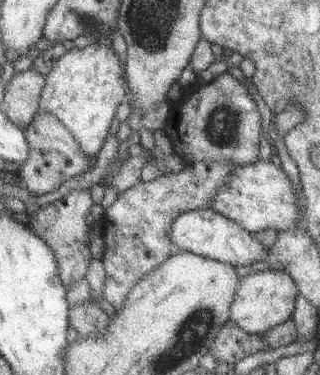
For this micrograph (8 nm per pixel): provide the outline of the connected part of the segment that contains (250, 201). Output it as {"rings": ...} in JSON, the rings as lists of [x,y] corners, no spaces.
{"rings":[[[259,159],[252,164],[238,164],[236,170],[228,177],[228,183],[218,189],[218,193],[212,197],[212,203],[209,207],[215,212],[236,221],[237,225],[244,227],[249,232],[265,229],[275,229],[277,232],[281,232],[297,227],[297,222],[304,220],[303,209],[299,209],[297,201],[297,189],[283,168],[277,167],[272,161]]]}

